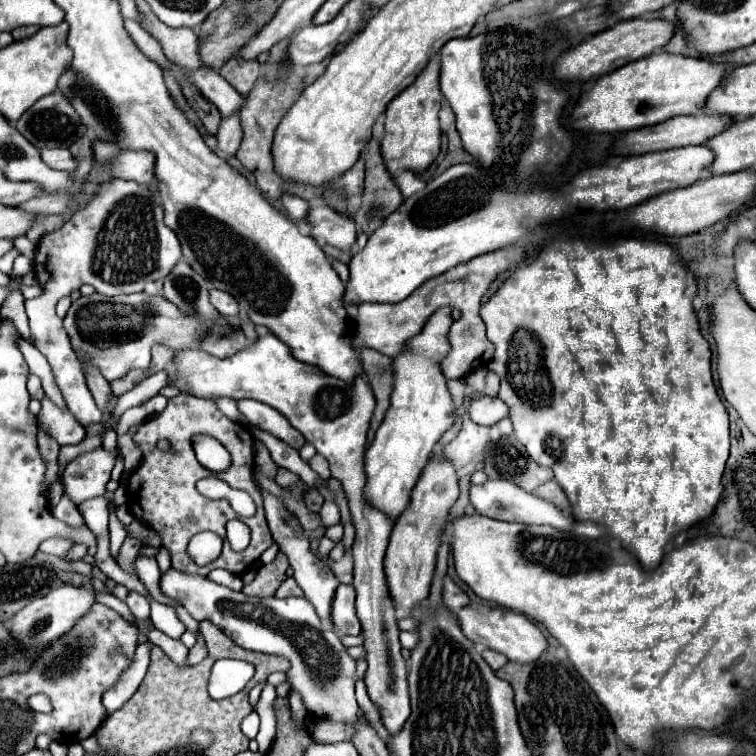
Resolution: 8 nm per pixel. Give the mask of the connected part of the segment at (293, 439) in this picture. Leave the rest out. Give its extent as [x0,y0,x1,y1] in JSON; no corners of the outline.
[236,400,306,450]

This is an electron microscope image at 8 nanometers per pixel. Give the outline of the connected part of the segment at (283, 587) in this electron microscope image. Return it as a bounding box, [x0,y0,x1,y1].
[276,580,302,598]

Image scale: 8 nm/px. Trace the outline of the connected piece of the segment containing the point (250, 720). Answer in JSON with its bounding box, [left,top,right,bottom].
[242,712,260,738]

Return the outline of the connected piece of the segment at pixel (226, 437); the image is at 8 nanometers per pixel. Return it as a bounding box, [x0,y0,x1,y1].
[126,394,272,576]

